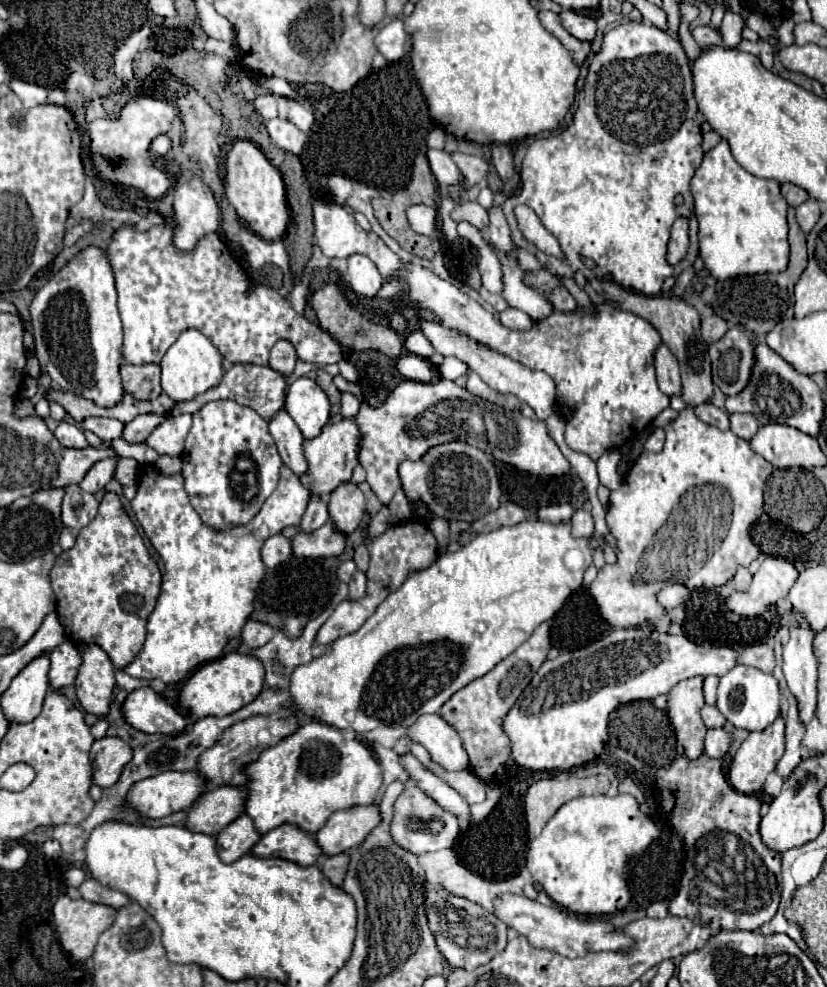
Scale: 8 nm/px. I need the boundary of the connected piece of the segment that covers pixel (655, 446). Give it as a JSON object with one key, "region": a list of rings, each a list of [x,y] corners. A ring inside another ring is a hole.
{"region":[[[658,428],[658,430],[654,430],[654,432],[650,434],[650,438],[646,440],[644,448],[650,450],[650,452],[660,452],[660,448],[664,446],[664,440],[666,440],[666,432],[664,432],[662,428]]]}

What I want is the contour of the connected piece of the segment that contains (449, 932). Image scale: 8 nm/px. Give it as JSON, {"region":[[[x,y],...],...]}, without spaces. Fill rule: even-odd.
{"region":[[[426,884],[426,914],[432,934],[436,936],[436,944],[440,952],[446,956],[450,966],[460,966],[466,970],[478,968],[486,964],[496,952],[506,948],[506,924],[496,920],[496,916],[482,906],[476,906],[464,898],[456,898],[442,890],[440,886]]]}

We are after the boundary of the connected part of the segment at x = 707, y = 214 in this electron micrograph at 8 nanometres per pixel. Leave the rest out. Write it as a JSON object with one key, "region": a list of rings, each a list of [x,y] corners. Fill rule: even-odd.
{"region":[[[720,140],[708,154],[692,178],[692,196],[694,212],[700,226],[700,256],[718,280],[744,276],[744,274],[764,274],[764,272],[782,272],[788,266],[788,222],[786,222],[786,200],[780,196],[780,184],[776,180],[756,178],[746,172],[730,154],[726,140]]]}

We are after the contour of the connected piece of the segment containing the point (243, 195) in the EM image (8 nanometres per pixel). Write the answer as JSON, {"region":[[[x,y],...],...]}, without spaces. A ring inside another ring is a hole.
{"region":[[[236,140],[226,154],[226,198],[240,220],[264,240],[280,240],[290,226],[290,206],[280,170],[250,140]]]}

